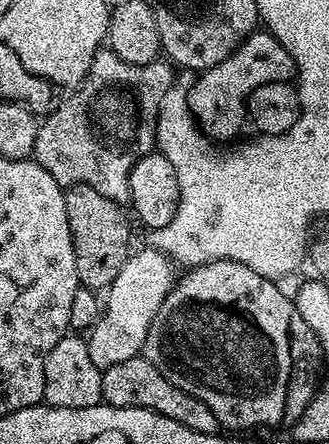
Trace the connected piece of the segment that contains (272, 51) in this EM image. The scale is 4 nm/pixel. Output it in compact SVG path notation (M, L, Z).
M255 31L249 33L234 48L232 55L228 55L228 59L224 59L212 67L201 70L195 76L198 78L195 79L194 86L189 86L186 95L188 107L192 111L192 115L195 121L197 121L199 129L215 142L222 143L221 141L226 141L229 137L236 136L241 131L242 124L244 126L247 124L246 100L250 98L252 91L256 91L256 87L260 87L264 83L272 83L273 81L289 82L295 76L295 73L296 70L292 55L288 55L288 51L281 45L278 39L271 35L269 31Z

